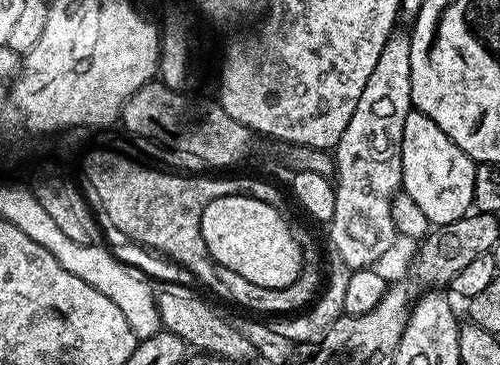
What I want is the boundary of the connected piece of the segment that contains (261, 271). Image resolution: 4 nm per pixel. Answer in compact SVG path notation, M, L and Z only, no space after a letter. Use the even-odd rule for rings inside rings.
M224 195L203 209L202 235L218 267L229 267L256 285L274 291L291 285L303 266L303 243L293 236L286 216L255 197Z

